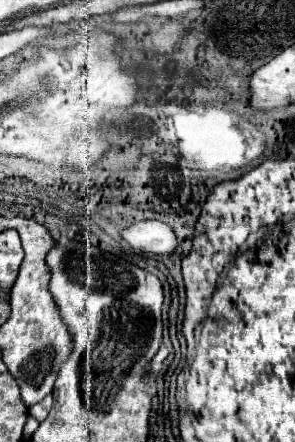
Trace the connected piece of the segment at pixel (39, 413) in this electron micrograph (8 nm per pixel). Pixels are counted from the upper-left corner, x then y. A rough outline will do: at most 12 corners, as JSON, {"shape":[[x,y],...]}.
{"shape":[[46,396],[32,408],[28,408],[32,418],[38,422],[46,420],[52,408],[52,396]]}

